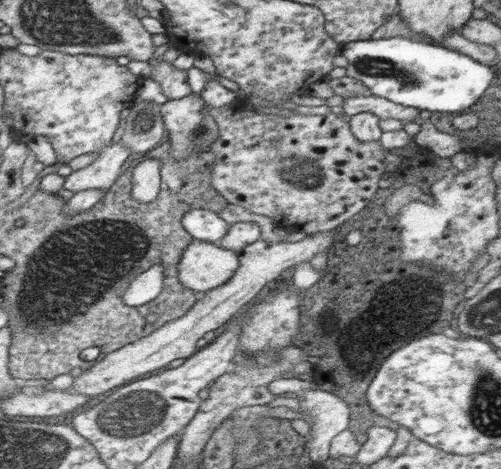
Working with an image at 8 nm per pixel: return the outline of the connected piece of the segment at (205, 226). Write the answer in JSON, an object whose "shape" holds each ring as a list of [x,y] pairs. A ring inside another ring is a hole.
{"shape":[[[202,208],[186,212],[181,223],[194,239],[212,243],[218,243],[230,227],[217,212]]]}

